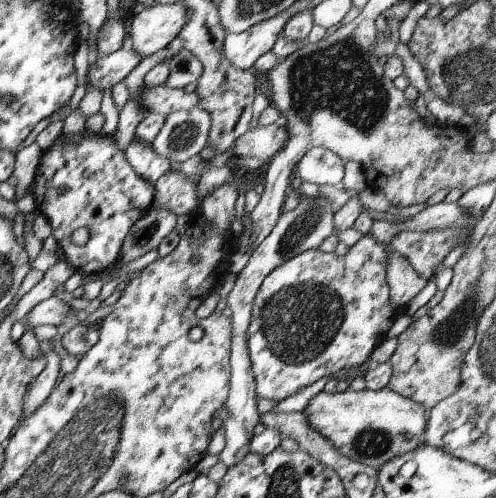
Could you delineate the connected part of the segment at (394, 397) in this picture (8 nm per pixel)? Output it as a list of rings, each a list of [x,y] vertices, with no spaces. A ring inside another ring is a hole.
[[[385,386],[381,390],[361,392],[347,388],[341,394],[327,394],[321,390],[309,400],[303,414],[307,424],[319,432],[319,436],[329,440],[339,456],[379,472],[379,466],[387,460],[407,454],[419,446],[419,434],[423,434],[427,424],[427,408],[429,406],[421,406]]]

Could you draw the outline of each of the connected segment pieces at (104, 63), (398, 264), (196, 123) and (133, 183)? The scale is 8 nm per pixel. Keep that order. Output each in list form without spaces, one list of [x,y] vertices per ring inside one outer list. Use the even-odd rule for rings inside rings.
[[[125,36],[123,40],[123,48],[97,58],[89,70],[87,70],[87,82],[91,84],[91,88],[95,90],[111,90],[113,84],[123,82],[127,78],[127,74],[141,62],[141,56],[137,52],[133,52],[133,42],[129,36]]]
[[[435,204],[435,206],[427,206],[425,210],[421,210],[419,214],[415,216],[409,216],[405,218],[403,222],[391,222],[391,220],[373,220],[371,228],[369,228],[369,236],[375,238],[375,242],[381,242],[387,250],[387,268],[385,268],[385,282],[389,286],[389,304],[395,308],[395,310],[403,310],[403,306],[415,298],[425,286],[427,286],[427,280],[419,278],[417,272],[413,270],[413,266],[409,264],[409,260],[405,256],[401,256],[399,252],[395,252],[391,248],[391,240],[395,236],[399,236],[401,232],[427,232],[427,230],[439,230],[439,228],[465,228],[471,224],[471,218],[469,214],[455,204]]]
[[[193,106],[187,110],[173,112],[165,118],[159,134],[151,142],[151,148],[171,160],[173,168],[197,156],[203,146],[207,146],[207,136],[211,128],[211,116],[207,110]]]
[[[83,132],[71,142],[57,138],[55,144],[43,152],[29,192],[35,198],[35,210],[47,216],[51,236],[63,250],[65,260],[87,276],[99,274],[119,260],[119,250],[129,228],[151,210],[155,186],[133,172],[113,138]],[[81,226],[89,230],[89,240],[85,246],[75,246],[69,236]]]

